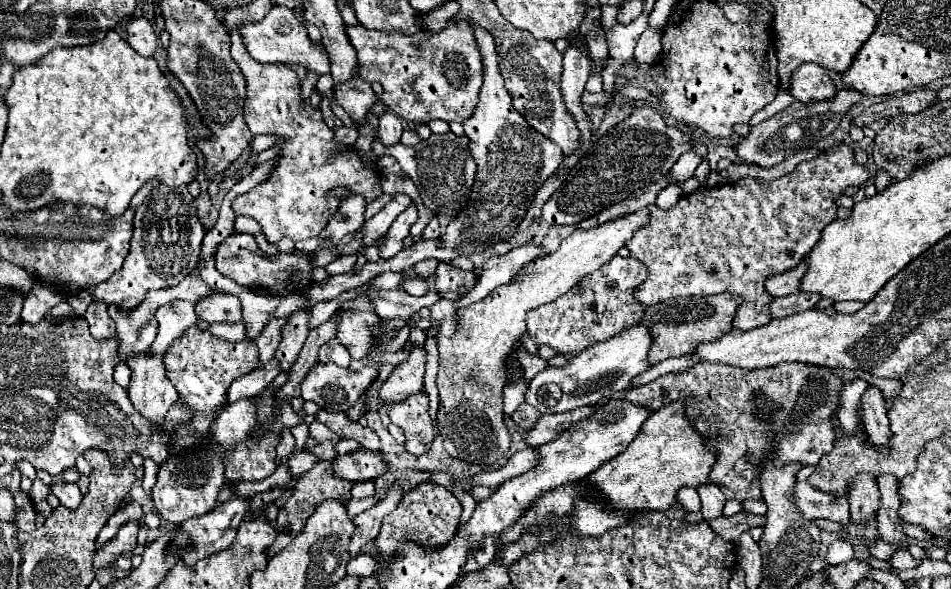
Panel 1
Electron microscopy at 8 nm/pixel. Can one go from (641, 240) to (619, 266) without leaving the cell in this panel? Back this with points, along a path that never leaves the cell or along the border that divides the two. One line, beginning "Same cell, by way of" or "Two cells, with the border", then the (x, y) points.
Two cells, with the border (630, 256), (641, 261), (646, 266), (648, 272), (646, 280), (643, 280), (643, 283), (634, 287), (633, 290), (634, 299), (645, 306)

